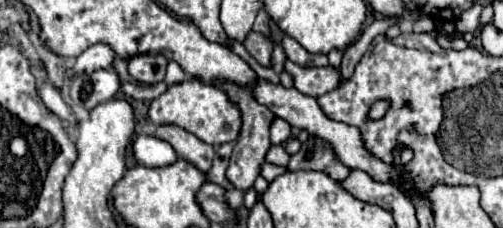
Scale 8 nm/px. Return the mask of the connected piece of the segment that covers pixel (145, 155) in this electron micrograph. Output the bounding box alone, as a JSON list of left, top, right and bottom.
[133,135,177,167]

